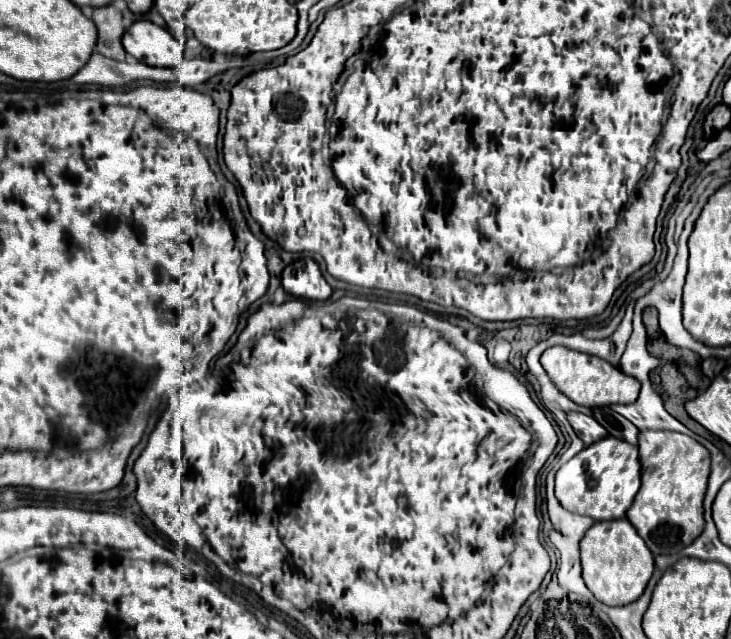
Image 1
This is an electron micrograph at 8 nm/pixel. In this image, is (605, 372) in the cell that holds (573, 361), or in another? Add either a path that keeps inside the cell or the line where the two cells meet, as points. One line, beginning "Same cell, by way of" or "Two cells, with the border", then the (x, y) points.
Same cell, by way of (590, 371)

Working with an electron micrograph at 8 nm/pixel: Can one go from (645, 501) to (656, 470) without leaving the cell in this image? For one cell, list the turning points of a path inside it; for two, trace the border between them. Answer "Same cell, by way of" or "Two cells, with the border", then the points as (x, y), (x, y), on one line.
Same cell, by way of (650, 486)

